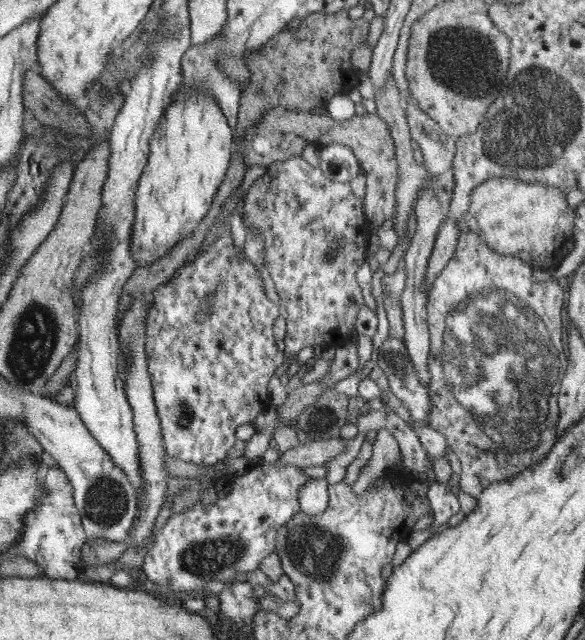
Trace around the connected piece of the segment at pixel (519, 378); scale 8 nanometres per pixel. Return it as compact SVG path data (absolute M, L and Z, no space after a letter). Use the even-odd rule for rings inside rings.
M471 229L467 232L461 232L459 243L457 244L457 250L453 254L453 258L443 269L441 275L439 275L432 286L430 295L427 298L427 326L429 329L429 340L431 342L431 350L428 356L428 373L430 373L429 388L431 394L431 404L433 410L431 412L431 420L429 426L444 434L448 446L458 455L460 460L462 472L461 477L455 479L456 488L461 489L470 494L471 496L478 498L485 488L488 488L492 483L501 483L503 480L510 480L510 477L518 476L519 472L526 471L526 468L530 468L534 463L542 462L542 459L546 458L546 454L549 454L550 450L553 450L553 444L557 438L557 426L558 426L558 390L560 390L560 380L562 376L565 376L566 372L566 354L564 352L564 344L562 344L562 306L564 306L564 290L558 286L558 282L555 280L546 280L546 282L539 282L538 286L534 286L534 298L528 302L528 300L522 300L522 296L512 296L512 294L504 294L504 292L512 292L508 288L492 288L492 298L476 298L476 282L478 286L482 286L484 282L488 282L486 278L486 268L488 264L494 264L494 260L498 260L498 254L494 252L486 243L480 246L480 238L478 234L474 233ZM540 318L546 322L546 328L550 330L550 338L552 338L552 344L548 338L540 336L542 332L542 322Z

